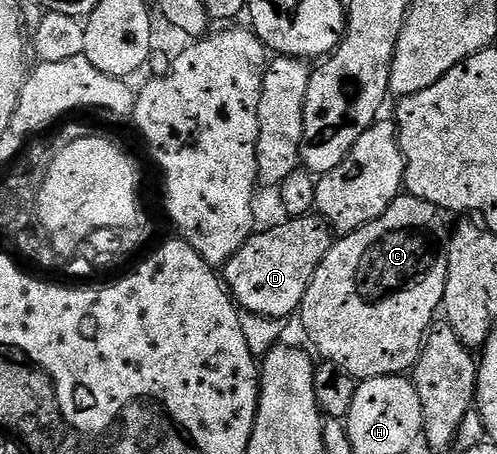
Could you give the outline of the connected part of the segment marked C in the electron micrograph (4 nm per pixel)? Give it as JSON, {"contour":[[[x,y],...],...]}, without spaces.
{"contour":[[[409,194],[398,196],[380,218],[368,222],[360,230],[345,233],[330,245],[324,262],[310,279],[302,299],[302,328],[314,343],[313,351],[323,361],[344,366],[348,374],[361,382],[381,376],[409,373],[418,363],[426,334],[439,315],[444,286],[448,282],[450,233],[442,221],[443,213],[434,204]]]}

